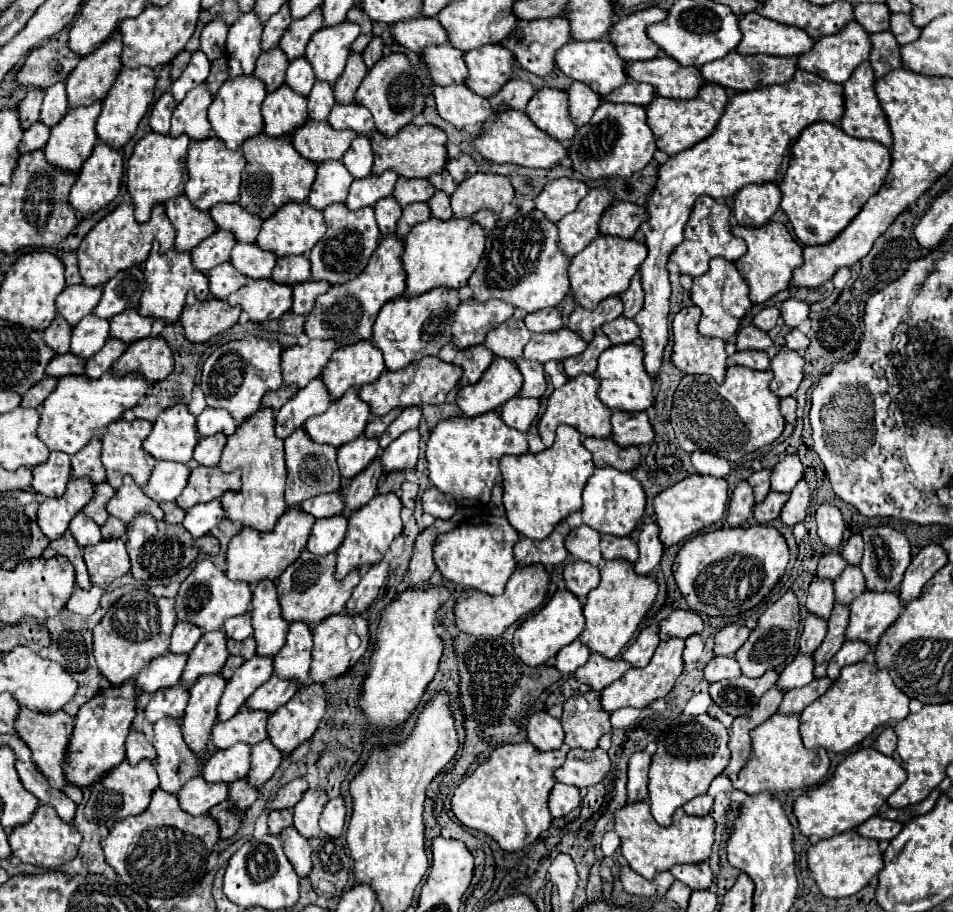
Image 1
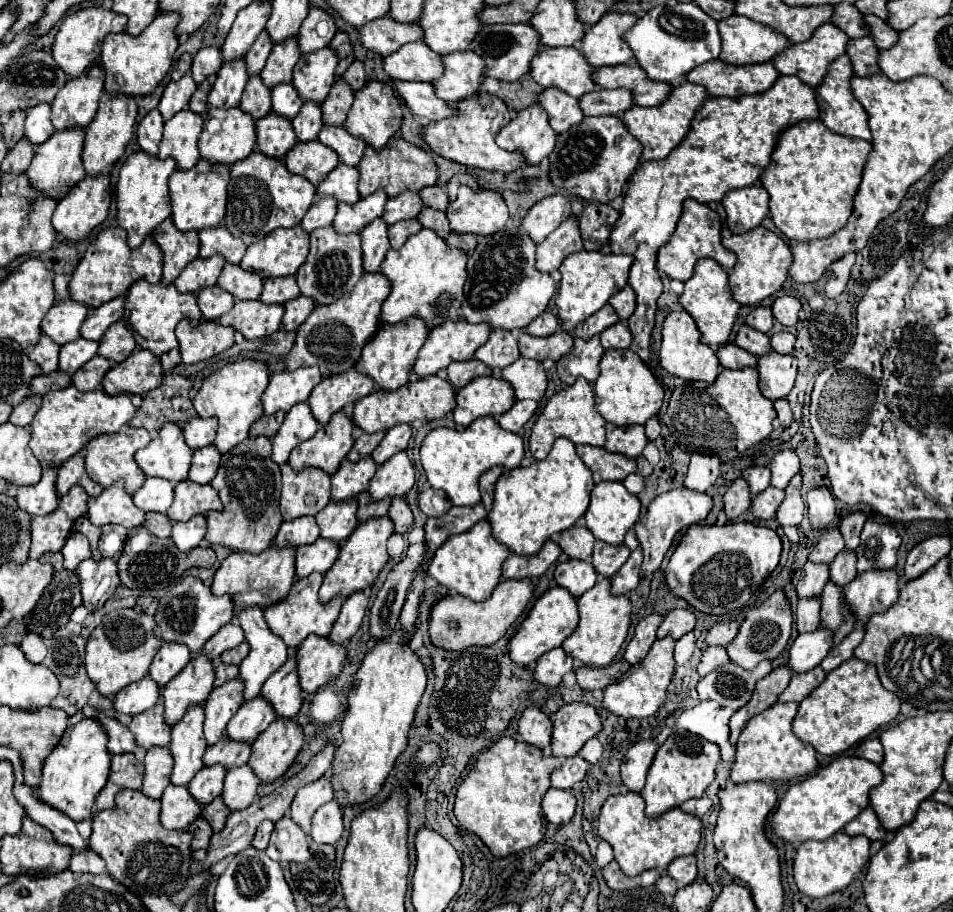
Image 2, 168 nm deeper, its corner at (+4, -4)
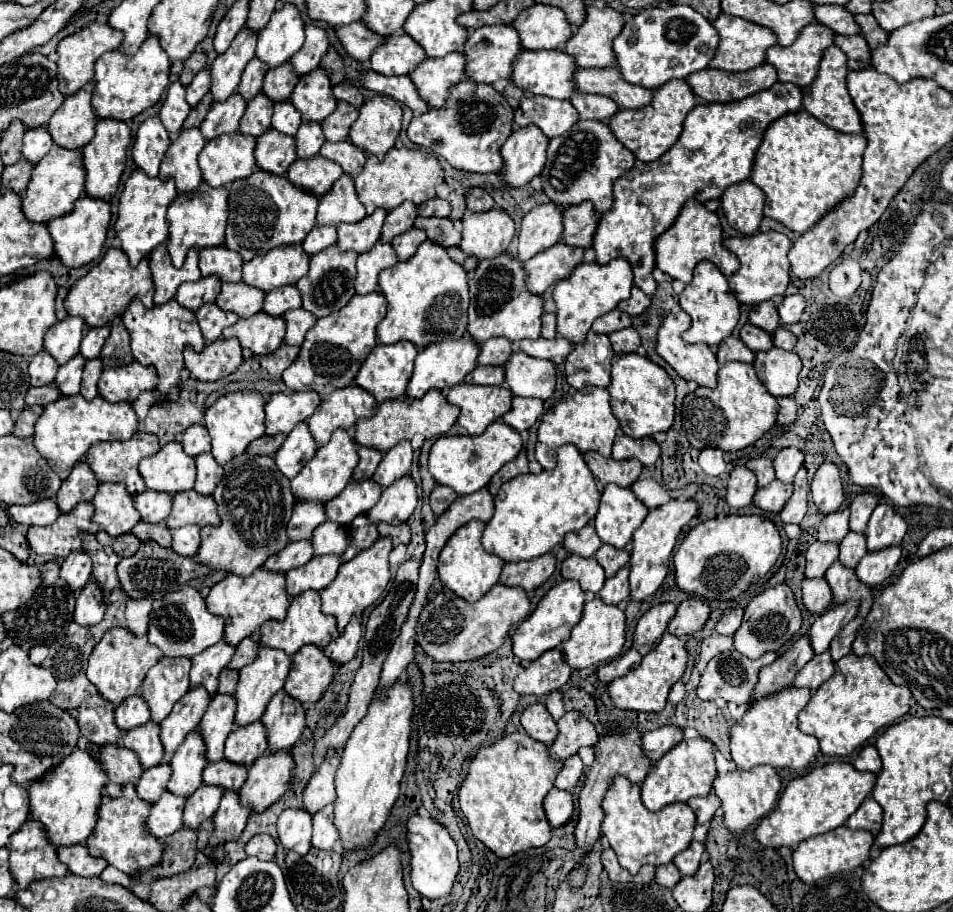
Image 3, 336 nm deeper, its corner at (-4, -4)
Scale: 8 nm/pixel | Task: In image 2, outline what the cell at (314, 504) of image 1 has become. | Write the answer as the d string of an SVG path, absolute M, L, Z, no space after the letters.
M299 517L295 521L283 523L277 537L275 537L275 545L279 549L283 547L301 547L301 545L311 545L315 543L319 537L319 527L315 525L313 517Z

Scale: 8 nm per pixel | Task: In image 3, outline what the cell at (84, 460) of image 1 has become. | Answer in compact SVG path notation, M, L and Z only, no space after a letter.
M79 461L57 493L57 505L61 513L71 511L79 501L91 501L93 495L97 493L97 487L99 481L91 467L85 461Z

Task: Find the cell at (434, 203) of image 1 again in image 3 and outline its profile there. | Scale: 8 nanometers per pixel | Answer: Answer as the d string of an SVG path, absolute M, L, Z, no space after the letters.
M417 217L415 227L425 229L427 239L431 239L443 247L451 247L451 245L461 243L461 231L449 217L447 219L443 219L443 217Z

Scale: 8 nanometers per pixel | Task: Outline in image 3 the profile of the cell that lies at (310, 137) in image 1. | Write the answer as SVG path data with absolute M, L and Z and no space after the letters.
M315 155L311 159L297 159L287 171L287 179L291 179L295 185L315 195L327 193L327 189L331 189L331 185L341 175L343 175L341 165L321 155Z

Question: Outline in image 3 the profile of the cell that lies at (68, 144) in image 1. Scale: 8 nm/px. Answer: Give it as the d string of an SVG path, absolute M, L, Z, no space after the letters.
M55 145L35 167L29 187L23 193L23 211L35 223L49 223L53 217L65 215L85 193L85 169L79 149L63 149Z

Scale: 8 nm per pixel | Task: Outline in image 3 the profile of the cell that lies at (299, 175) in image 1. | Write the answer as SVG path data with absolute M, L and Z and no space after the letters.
M257 169L251 177L233 181L229 189L229 221L227 221L227 241L229 249L243 255L245 261L259 253L267 253L279 245L303 243L303 237L315 227L315 215L319 197L297 185L287 177L267 173Z

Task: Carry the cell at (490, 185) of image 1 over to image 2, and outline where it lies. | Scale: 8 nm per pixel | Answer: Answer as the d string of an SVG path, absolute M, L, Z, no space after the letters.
M461 187L457 199L447 207L447 217L453 233L489 237L503 231L509 211L497 191L473 191L469 187Z

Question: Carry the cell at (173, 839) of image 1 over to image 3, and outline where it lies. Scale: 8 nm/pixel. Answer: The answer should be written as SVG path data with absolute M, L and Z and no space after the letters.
M127 783L123 785L123 795L119 799L111 799L103 795L99 813L97 813L97 825L87 839L89 853L93 857L103 857L109 865L117 867L119 871L127 875L141 873L145 869L151 869L163 861L163 851L167 849L165 841L157 839L147 831L147 815L151 813L151 803L143 801L135 793L135 785Z

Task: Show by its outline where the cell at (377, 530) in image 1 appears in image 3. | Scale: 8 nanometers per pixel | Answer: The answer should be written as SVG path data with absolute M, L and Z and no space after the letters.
M379 537L369 549L363 549L351 561L345 561L339 567L339 573L337 573L335 581L327 589L321 591L321 601L323 601L321 611L337 617L339 633L345 629L345 625L349 623L349 619L355 613L361 613L363 609L373 605L381 597L381 593L385 591L385 587L391 579L389 561L387 561L387 555L389 555L391 549L393 549L391 537Z

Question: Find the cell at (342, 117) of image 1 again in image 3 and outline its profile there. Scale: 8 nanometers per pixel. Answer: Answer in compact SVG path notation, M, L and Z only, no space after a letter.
M327 141L319 155L333 159L335 163L339 163L343 167L343 171L351 177L355 177L355 173L363 171L363 165L367 161L367 153L363 153L363 149L359 149L357 145L353 145L351 141Z

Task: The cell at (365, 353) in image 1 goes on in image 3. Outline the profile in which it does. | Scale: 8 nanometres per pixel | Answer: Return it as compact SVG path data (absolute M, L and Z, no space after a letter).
M349 385L323 395L319 407L307 419L317 445L327 443L335 429L349 429L357 419L371 417L375 403L375 397L371 397L371 393L361 389L359 385Z

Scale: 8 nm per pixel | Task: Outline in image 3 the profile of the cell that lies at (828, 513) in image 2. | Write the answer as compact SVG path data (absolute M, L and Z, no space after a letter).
M825 461L811 483L811 497L813 503L817 505L821 515L829 515L835 513L835 509L841 507L843 503L843 485L841 485L841 477L839 477L839 469L837 465Z

